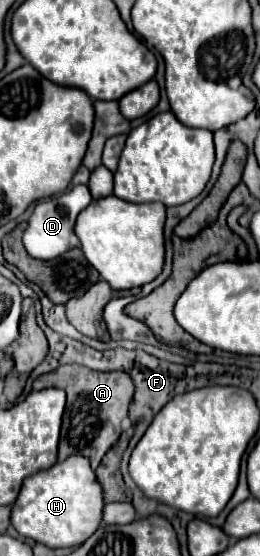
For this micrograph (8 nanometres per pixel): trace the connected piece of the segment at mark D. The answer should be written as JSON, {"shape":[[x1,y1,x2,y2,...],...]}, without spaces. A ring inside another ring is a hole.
{"shape":[[76,185,70,191,64,191,60,195,54,195,50,199,38,203,34,207,34,213,28,219,26,231,22,233,22,245,28,251,28,255,34,259,48,261,48,259,54,259,54,257,78,247,78,239,74,235,74,221,76,221,78,213,90,205,90,201,92,201,92,197,90,197,88,187]]}

